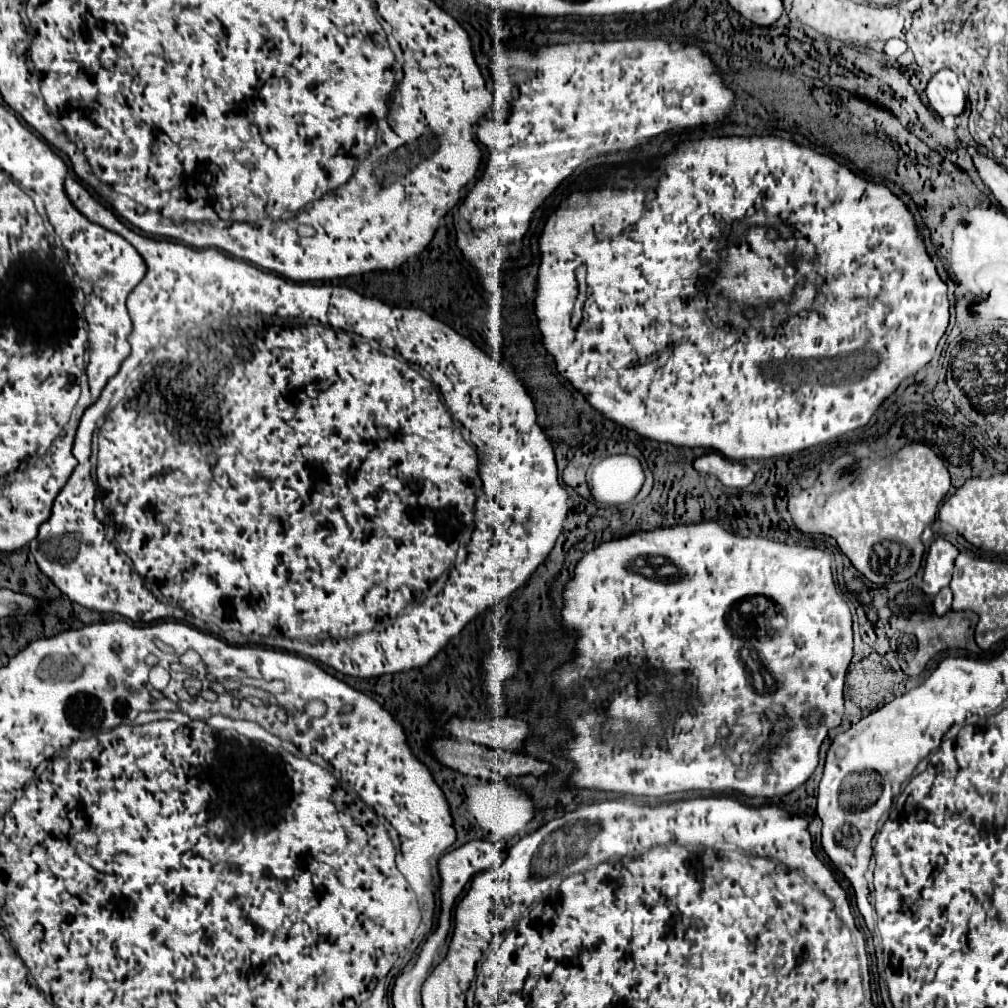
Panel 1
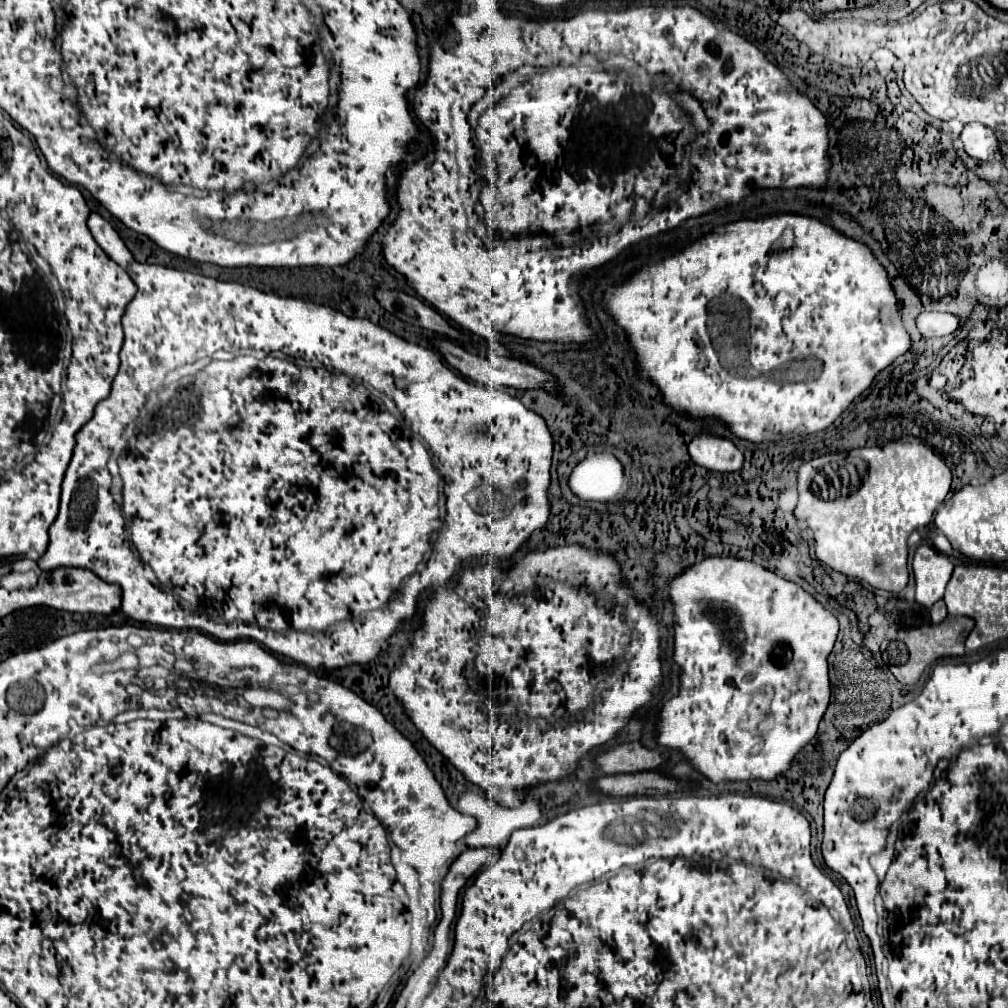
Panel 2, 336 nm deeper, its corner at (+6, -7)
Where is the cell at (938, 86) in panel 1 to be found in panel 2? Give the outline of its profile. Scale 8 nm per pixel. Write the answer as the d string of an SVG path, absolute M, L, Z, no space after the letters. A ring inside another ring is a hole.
M969 123L969 125L965 125L959 139L963 143L965 153L969 157L973 157L973 159L987 161L999 149L999 139L993 133L993 129L985 127L981 123Z

